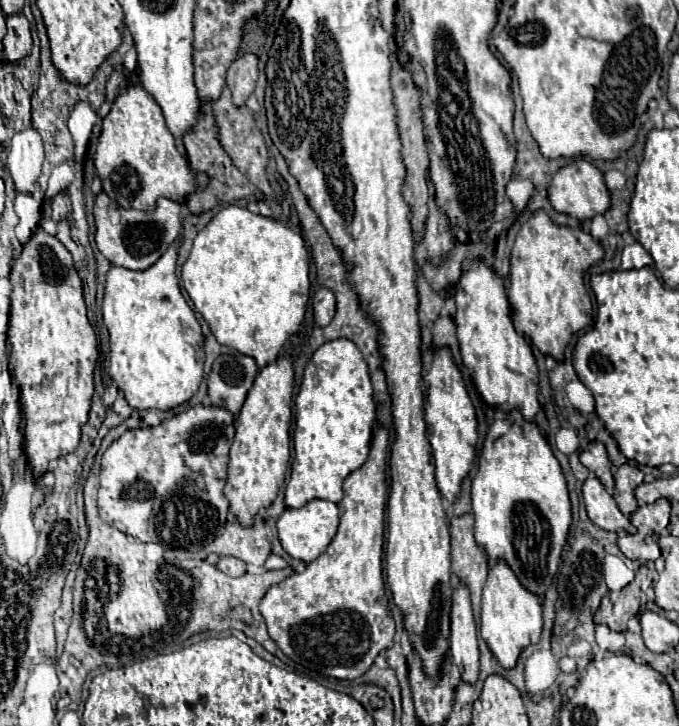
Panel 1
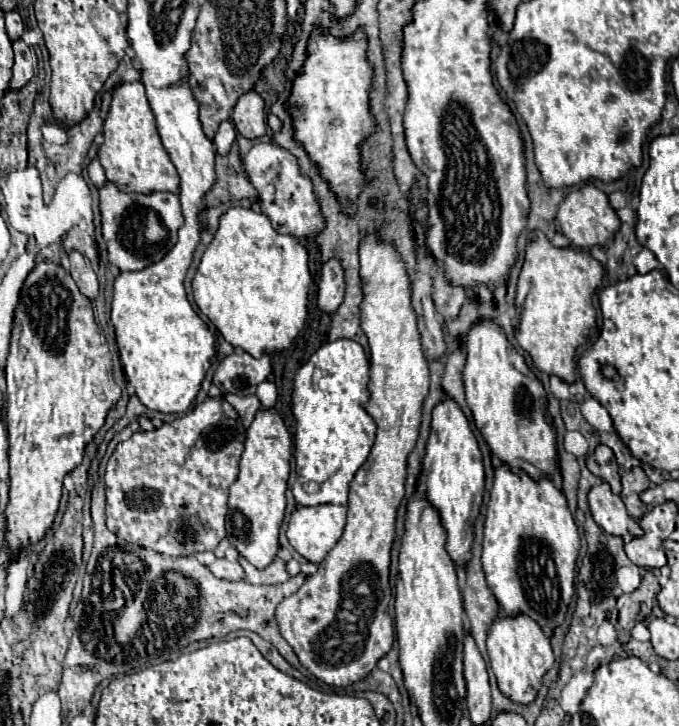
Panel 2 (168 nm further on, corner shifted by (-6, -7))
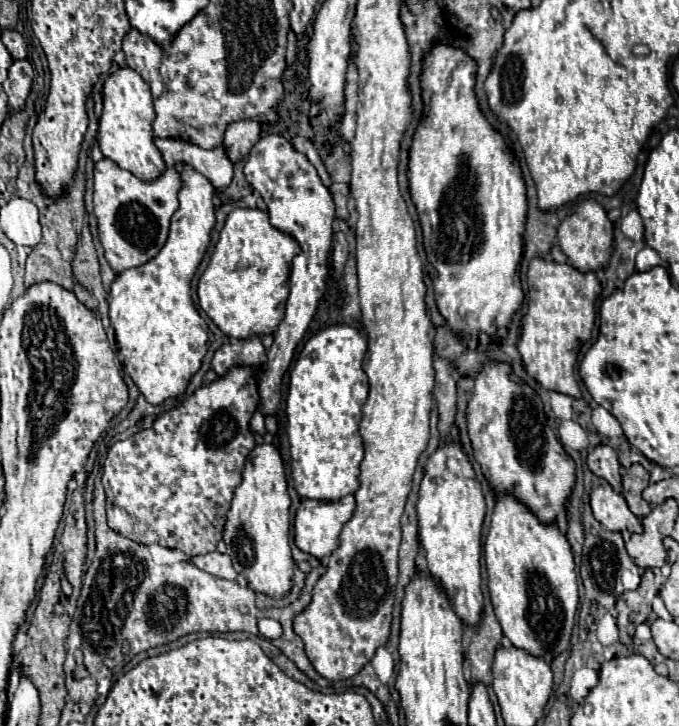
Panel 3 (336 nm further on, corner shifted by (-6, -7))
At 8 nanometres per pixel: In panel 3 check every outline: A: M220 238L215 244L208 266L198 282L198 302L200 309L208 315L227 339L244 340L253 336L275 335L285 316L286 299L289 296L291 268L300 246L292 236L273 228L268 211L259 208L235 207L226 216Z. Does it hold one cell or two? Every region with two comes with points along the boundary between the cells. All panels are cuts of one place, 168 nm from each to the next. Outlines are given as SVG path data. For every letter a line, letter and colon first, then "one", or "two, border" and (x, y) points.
A: one

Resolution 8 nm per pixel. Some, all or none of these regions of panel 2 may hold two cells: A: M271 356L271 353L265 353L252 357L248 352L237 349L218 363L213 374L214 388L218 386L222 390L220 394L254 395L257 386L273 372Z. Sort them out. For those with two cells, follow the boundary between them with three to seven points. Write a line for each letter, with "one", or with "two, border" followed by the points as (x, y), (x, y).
A: one

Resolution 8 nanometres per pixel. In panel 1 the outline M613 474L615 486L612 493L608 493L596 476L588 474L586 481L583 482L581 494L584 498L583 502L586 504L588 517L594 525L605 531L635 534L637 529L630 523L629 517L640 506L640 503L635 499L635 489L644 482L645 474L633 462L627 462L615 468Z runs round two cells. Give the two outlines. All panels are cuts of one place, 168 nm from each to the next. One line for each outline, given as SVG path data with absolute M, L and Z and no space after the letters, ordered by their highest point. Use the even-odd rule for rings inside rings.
M633 462L615 468L613 474L615 481L613 499L620 512L629 518L640 506L635 499L635 489L644 482L645 474Z
M588 474L581 490L588 517L594 525L614 533L636 533L636 527L620 512L613 494L608 493L598 477Z

